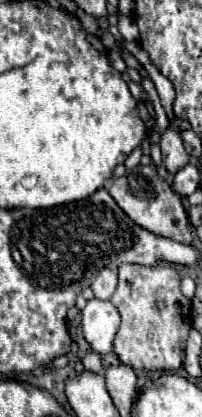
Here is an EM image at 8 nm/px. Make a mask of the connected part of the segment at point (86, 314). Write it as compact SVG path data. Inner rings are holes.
M89 300L87 306L81 310L81 328L83 336L97 354L111 354L113 340L119 330L121 316L119 310L111 302L103 300Z

